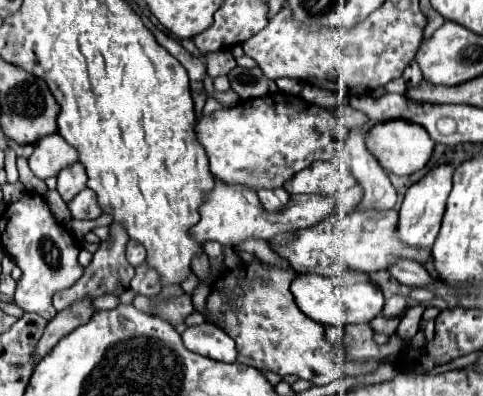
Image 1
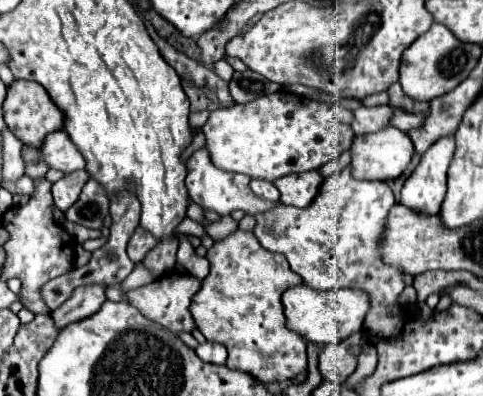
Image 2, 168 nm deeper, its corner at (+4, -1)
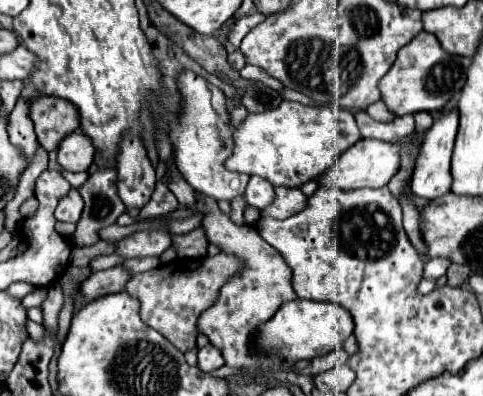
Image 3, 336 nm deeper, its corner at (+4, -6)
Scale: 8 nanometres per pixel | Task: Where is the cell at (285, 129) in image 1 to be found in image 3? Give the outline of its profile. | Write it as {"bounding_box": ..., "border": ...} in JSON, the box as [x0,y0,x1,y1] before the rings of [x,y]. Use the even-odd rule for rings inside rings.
{"bounding_box":[225,100,359,188],"border":[[[283,100],[277,108],[267,112],[247,114],[239,126],[233,126],[235,148],[225,160],[225,168],[261,176],[273,186],[299,188],[305,182],[327,172],[333,162],[359,140],[355,116],[347,112],[333,112],[329,106],[303,106],[299,102]]]}

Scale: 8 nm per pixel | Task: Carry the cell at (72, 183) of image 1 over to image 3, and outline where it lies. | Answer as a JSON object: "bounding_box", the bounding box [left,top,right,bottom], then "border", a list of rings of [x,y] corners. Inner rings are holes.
{"bounding_box":[55,188,83,222],"border":[[[71,188],[67,196],[63,196],[55,208],[55,218],[63,222],[77,222],[83,210],[83,198],[79,194],[79,188]]]}

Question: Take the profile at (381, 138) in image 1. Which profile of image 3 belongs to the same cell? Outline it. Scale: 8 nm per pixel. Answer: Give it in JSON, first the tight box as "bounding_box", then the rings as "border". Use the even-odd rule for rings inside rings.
{"bounding_box":[319,140,401,190],"border":[[[359,140],[357,144],[353,144],[347,152],[343,152],[343,156],[339,158],[339,180],[337,182],[327,182],[319,178],[321,186],[335,186],[341,190],[355,190],[355,188],[379,188],[385,186],[395,172],[399,170],[401,164],[401,152],[399,146],[393,142],[381,142],[381,140]]]}

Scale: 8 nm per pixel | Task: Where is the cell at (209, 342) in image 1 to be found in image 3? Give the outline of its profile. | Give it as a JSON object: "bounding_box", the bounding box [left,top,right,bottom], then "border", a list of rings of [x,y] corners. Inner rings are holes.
{"bounding_box":[197,344,223,372],"border":[[[211,344],[199,350],[199,360],[197,360],[197,368],[203,372],[215,372],[223,366],[223,356],[217,348],[213,348]]]}

